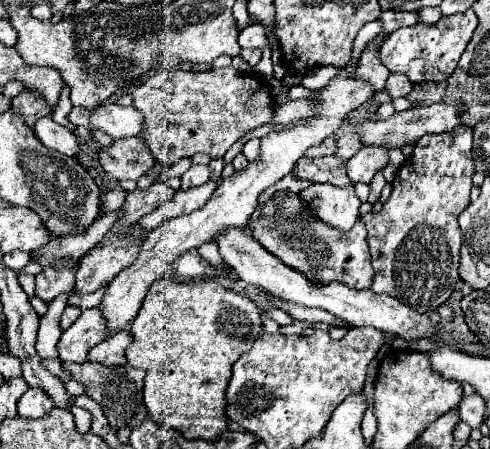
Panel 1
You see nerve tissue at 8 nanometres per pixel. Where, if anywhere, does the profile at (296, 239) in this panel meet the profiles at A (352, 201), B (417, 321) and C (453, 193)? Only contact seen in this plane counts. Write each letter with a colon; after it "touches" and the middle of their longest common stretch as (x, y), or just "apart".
A: touches (320, 220)
B: touches (302, 271)
C: touches (369, 252)

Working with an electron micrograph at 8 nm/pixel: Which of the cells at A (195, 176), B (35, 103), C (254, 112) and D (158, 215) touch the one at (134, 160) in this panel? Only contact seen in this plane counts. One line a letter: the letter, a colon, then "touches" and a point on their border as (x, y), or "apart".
A: apart
B: apart
C: touches (148, 148)
D: apart

